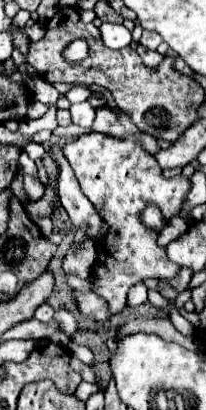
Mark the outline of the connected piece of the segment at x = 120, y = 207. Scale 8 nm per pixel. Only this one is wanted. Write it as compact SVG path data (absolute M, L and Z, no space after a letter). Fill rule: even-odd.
M88 133L64 145L64 155L72 165L82 193L100 209L102 219L110 225L106 237L96 243L96 263L92 273L98 283L98 295L104 297L110 305L110 313L116 315L126 307L126 293L132 285L140 283L146 277L172 279L180 271L178 265L168 261L166 251L158 247L158 233L146 229L138 215L146 205L158 205L164 219L174 217L190 189L186 177L166 179L156 159L146 153L134 141L120 141L102 133Z

